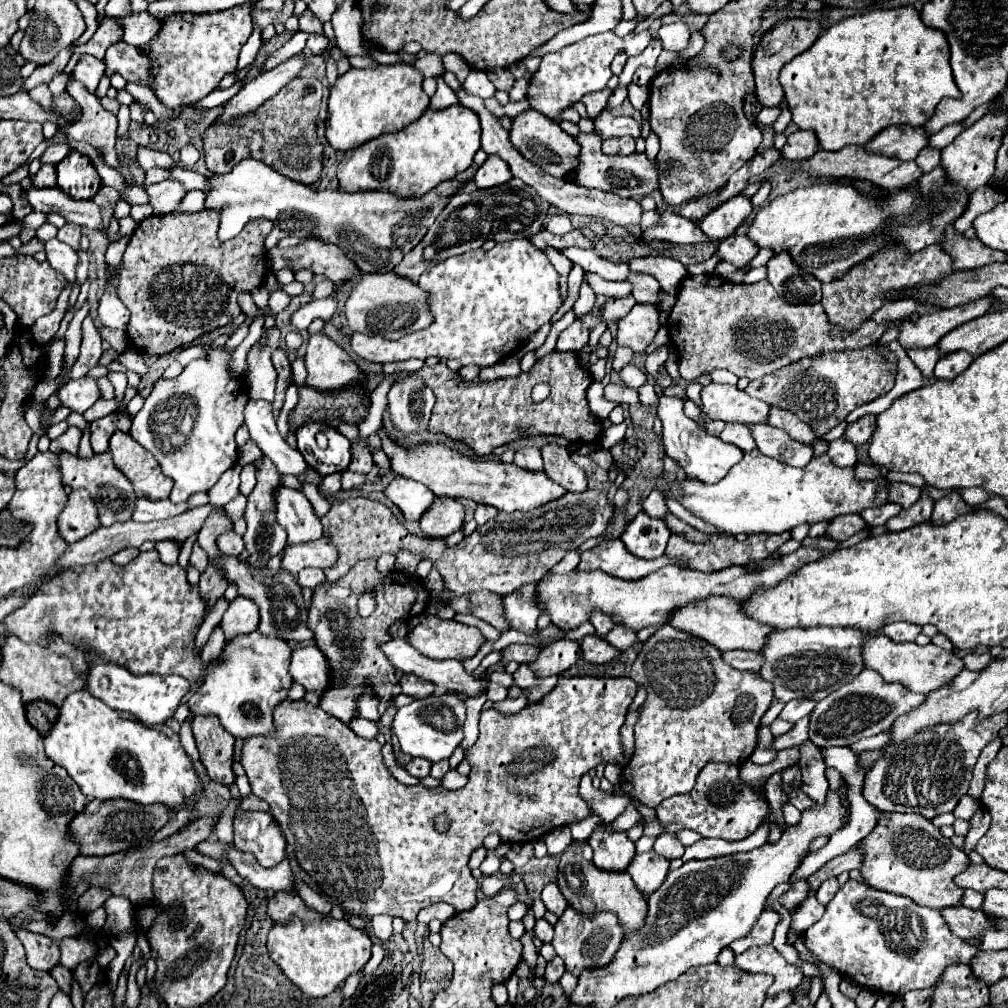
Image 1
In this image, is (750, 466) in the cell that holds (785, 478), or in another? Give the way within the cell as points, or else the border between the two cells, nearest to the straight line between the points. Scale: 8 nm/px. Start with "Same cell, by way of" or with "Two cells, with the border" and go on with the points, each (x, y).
Same cell, by way of (768, 476)

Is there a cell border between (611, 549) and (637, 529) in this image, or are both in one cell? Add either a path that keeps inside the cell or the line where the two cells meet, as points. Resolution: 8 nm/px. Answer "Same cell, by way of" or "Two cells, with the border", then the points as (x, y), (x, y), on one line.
Two cells, with the border (619, 539), (622, 540), (624, 546), (634, 556), (639, 556), (641, 559), (659, 559), (659, 557), (663, 556), (665, 553)

